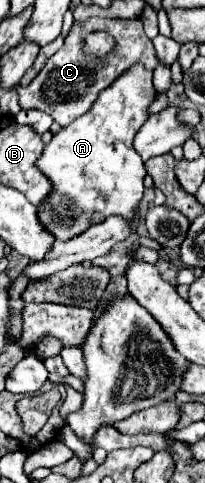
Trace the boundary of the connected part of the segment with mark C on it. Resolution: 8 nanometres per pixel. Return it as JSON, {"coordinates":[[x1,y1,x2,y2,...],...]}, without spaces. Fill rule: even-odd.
{"coordinates":[[91,18,83,24,73,24,65,44,47,60,43,70,29,86,19,86,19,104,21,108,39,108,53,116,59,126,69,126,77,116,85,114,91,104,97,100,99,92,111,86,125,70,129,70,135,62,145,64,145,68,153,70,157,66,157,56,153,42,143,32,143,22,139,18,133,20,105,20],[87,32,107,32,115,38,115,52,107,56,107,60,91,60,91,56,83,56,83,40]]}

